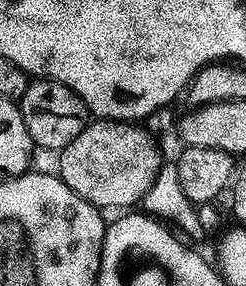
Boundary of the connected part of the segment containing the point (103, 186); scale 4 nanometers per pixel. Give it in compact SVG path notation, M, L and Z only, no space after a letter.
M94 119L86 123L85 129L75 137L66 147L60 149L62 168L61 181L66 184L76 196L86 200L98 210L105 208L121 208L117 210L129 210L132 204L141 204L146 194L151 190L152 184L159 174L163 163L163 156L157 149L157 144L147 133L133 122L120 120Z

